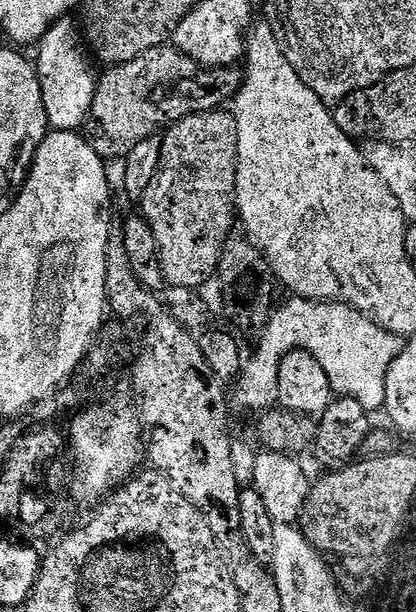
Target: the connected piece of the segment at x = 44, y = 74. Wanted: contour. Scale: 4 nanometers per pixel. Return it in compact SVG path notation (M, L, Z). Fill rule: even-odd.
M66 17L51 25L51 29L41 38L36 48L38 51L35 66L49 127L55 131L80 132L81 126L90 122L89 114L95 101L99 75L98 72L93 72L94 60L87 50L78 24L76 27L71 20L72 18Z

